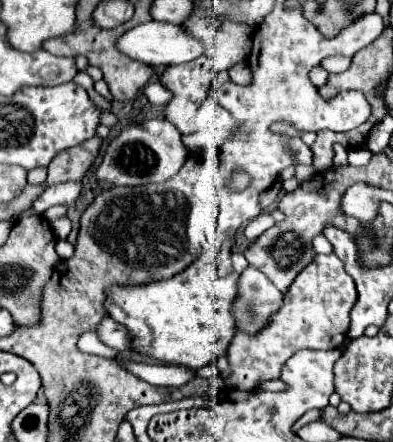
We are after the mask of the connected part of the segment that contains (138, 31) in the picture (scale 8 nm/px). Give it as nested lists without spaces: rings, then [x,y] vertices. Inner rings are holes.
[[[147,21],[143,25],[129,29],[125,35],[121,35],[117,39],[115,47],[117,47],[117,51],[131,57],[133,61],[141,61],[151,67],[169,67],[169,65],[177,65],[177,63],[187,63],[205,51],[203,43],[197,41],[195,37],[191,37],[181,25],[161,23],[161,21]]]

